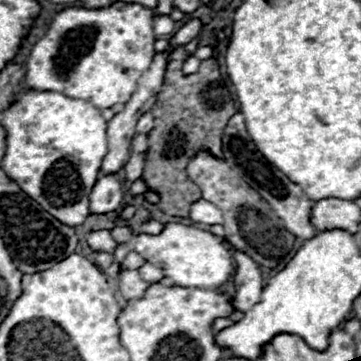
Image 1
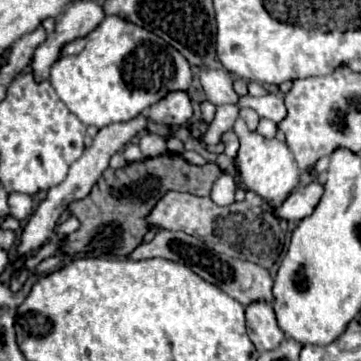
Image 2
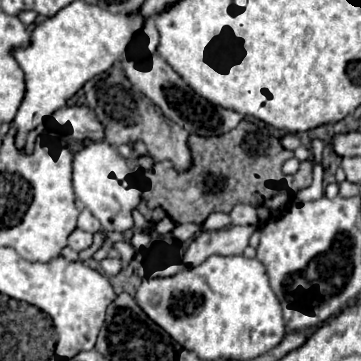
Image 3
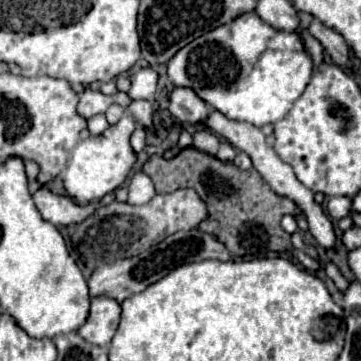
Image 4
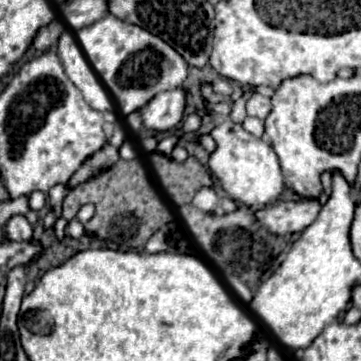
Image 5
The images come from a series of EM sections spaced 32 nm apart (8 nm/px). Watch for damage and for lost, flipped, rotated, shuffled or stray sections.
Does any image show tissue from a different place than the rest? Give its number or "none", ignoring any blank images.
none

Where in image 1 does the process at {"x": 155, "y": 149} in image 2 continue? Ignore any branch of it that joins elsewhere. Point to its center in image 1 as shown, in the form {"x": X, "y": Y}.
{"x": 134, "y": 165}

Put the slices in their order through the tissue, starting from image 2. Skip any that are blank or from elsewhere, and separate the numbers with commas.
2, 4, 1, 5, 3

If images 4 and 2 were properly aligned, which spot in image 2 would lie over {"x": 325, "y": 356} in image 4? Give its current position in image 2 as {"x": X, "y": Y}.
{"x": 33, "y": 352}

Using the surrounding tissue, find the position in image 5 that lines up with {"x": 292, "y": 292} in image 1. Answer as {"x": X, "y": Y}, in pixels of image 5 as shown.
{"x": 311, "y": 261}

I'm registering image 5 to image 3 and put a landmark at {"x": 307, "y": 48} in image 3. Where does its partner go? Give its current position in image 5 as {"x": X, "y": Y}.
{"x": 92, "y": 335}

